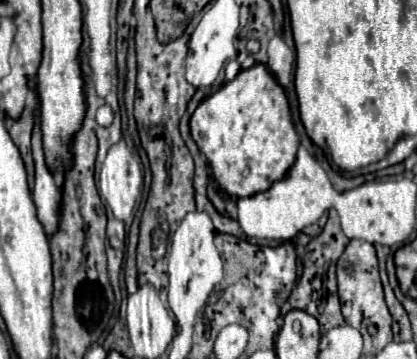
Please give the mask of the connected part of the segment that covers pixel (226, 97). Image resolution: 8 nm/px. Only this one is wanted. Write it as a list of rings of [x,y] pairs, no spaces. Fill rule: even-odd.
[[[266,64],[240,70],[234,80],[206,96],[190,118],[190,134],[206,154],[220,188],[238,198],[268,190],[288,172],[298,150],[284,88]]]

